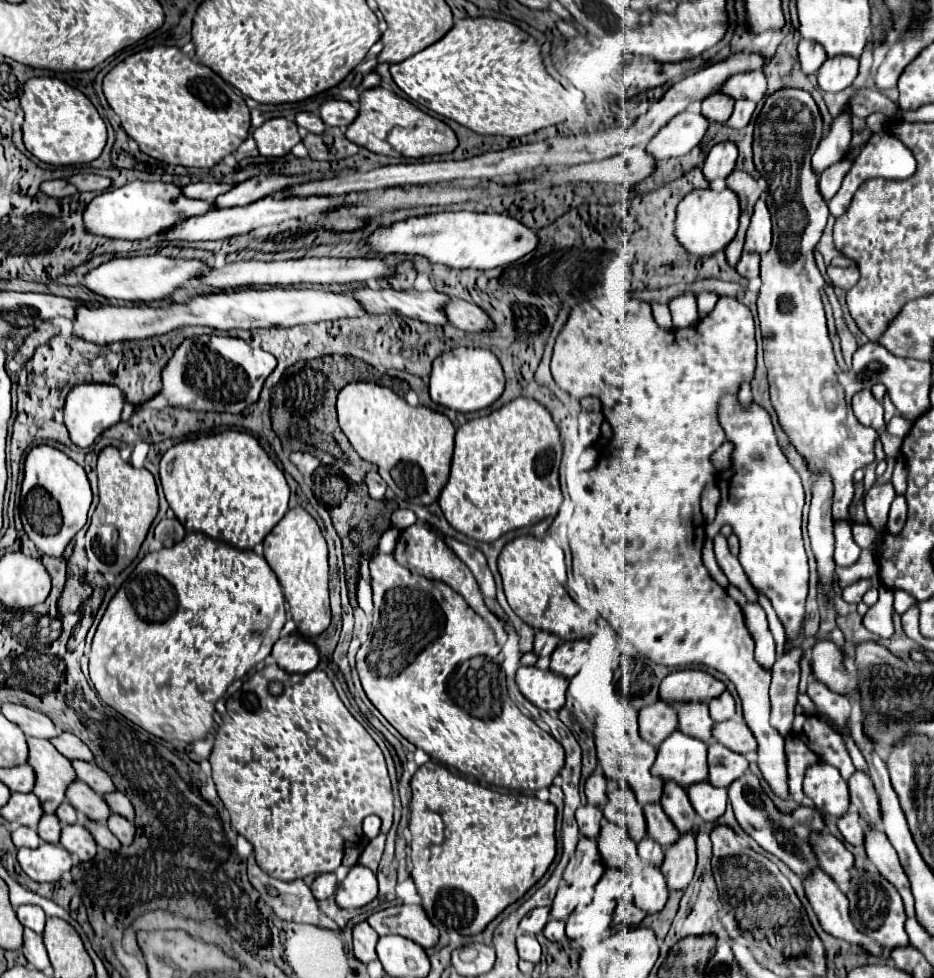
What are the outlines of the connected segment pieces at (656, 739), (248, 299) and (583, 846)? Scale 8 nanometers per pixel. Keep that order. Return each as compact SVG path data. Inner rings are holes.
M658 699L656 703L642 707L640 709L640 735L654 745L656 749L660 747L660 743L678 729L678 719L676 719L676 709L666 703L664 699Z
M240 289L240 291L220 291L212 295L194 297L190 303L172 303L162 309L142 309L142 307L78 307L72 319L72 335L96 345L108 345L114 341L148 339L154 335L170 333L186 325L206 325L212 329L258 329L258 327L294 327L302 323L320 323L348 317L362 317L366 311L352 291L316 291L316 289Z
M580 835L576 855L570 857L564 869L564 881L568 885L596 885L604 873L604 861L600 859L600 851L596 847L596 839L584 839Z

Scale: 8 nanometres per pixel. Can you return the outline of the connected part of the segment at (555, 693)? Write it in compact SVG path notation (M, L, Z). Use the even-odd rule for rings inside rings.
M520 667L516 683L522 695L544 711L560 711L566 703L566 689L570 685L566 677L538 667Z

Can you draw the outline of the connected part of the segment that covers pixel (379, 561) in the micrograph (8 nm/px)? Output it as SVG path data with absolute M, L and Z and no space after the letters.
M378 553L378 555L374 555L368 567L370 567L370 587L372 587L372 601L374 601L374 629L372 629L372 639L368 643L364 643L360 647L360 651L356 653L356 669L358 669L358 677L360 677L360 683L362 683L362 689L364 689L366 697L372 701L372 705L388 719L388 723L404 739L408 739L418 749L426 751L434 761L452 765L452 767L456 767L464 775L472 775L478 781L486 781L490 785L508 787L508 789L538 791L542 787L550 787L554 777L564 767L564 749L562 749L562 745L550 733L540 729L534 723L532 717L524 715L516 707L516 703L508 697L506 675L502 673L502 651L500 651L500 647L498 647L498 643L496 643L488 623L484 619L480 619L478 615L474 615L472 607L468 607L464 597L460 593L456 593L452 587L448 587L444 581L434 581L434 579L430 581L430 579L426 579L422 575L416 575L416 573L408 571L406 567L400 567L400 563L396 563L392 553L388 553L388 555L386 553Z

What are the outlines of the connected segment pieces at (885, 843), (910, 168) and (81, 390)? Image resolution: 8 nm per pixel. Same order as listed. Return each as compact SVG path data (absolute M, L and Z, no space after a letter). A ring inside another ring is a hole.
M868 829L866 837L864 837L864 847L866 847L868 859L900 891L900 895L904 899L904 905L906 905L906 915L916 917L914 897L910 893L910 887L908 887L908 877L904 875L904 869L900 867L898 855L896 855L894 847L890 845L888 837L880 829Z
M880 131L876 135L872 135L872 139L868 141L868 145L860 151L860 159L856 159L854 167L848 171L848 175L844 177L844 183L840 187L840 191L832 197L832 201L828 203L830 207L830 213L834 217L840 217L846 209L848 209L848 203L852 201L852 195L856 193L856 189L860 187L860 183L864 183L866 179L872 179L872 177L884 177L884 179L908 179L912 177L912 173L916 171L916 159L912 155L912 151L900 141L900 139L894 139L894 135L890 131Z
M82 383L76 385L68 397L66 397L66 405L64 405L64 425L70 433L70 439L78 445L78 447L90 447L94 443L94 439L108 427L116 425L120 421L122 409L124 409L124 393L116 387L116 385L106 385L106 383Z

